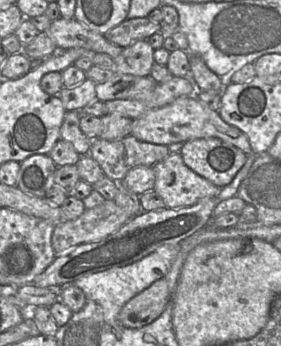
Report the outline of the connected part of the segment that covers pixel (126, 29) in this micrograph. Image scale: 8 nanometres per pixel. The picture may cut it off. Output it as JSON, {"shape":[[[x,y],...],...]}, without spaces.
{"shape":[[[137,17],[126,18],[103,35],[109,42],[124,48],[137,40],[147,40],[160,31],[161,24],[152,22],[148,17]]]}

